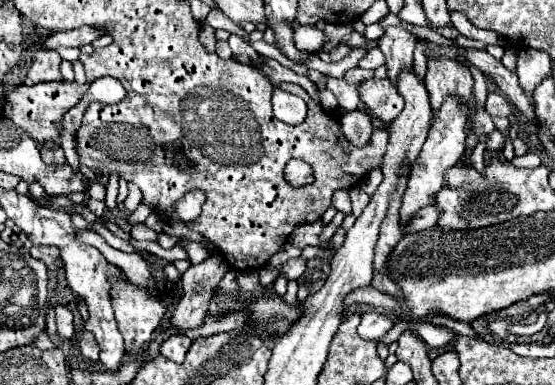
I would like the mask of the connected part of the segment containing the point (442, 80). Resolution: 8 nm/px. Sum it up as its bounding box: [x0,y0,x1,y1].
[425,58,473,116]

